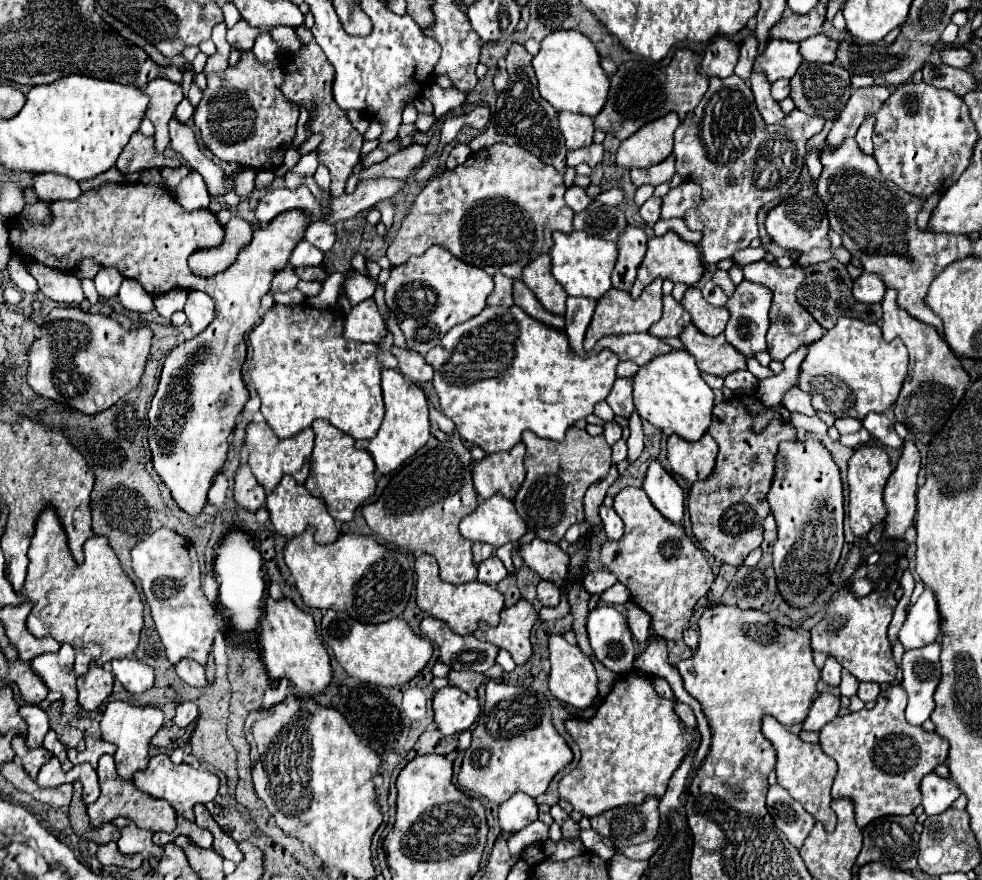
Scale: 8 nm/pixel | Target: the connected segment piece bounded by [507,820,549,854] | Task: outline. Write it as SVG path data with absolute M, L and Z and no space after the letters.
M535 820L533 824L529 824L527 828L515 832L511 838L509 838L509 850L511 854L517 854L523 846L529 846L529 844L541 844L549 838L549 826L543 824L541 820Z

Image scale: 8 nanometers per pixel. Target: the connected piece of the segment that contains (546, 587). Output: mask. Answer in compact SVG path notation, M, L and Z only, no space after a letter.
M541 580L541 582L537 584L537 596L539 596L539 600L541 600L543 606L555 606L555 604L559 604L561 590L559 590L553 582Z

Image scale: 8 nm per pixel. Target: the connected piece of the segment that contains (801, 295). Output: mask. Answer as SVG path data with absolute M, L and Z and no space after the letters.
M829 260L823 264L811 264L805 268L805 280L797 288L799 304L825 328L833 328L839 316L859 318L863 322L879 322L881 320L881 306L877 304L859 304L851 294L853 278L849 276L847 268L839 260Z

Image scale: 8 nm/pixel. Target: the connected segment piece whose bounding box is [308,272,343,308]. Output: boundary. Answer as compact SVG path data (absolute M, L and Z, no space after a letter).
M333 272L325 282L323 282L323 288L317 296L308 298L308 303L315 308L335 308L337 304L337 290L339 290L339 284L341 284L343 276L339 272Z

